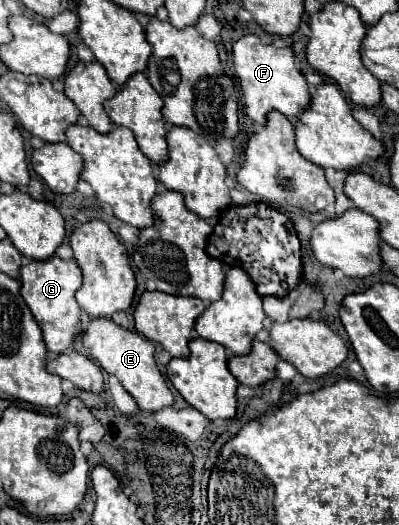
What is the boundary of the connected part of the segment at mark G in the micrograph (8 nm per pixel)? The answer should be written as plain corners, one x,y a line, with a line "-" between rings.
55,255
45,261
29,261
27,265
21,267
19,283
21,283
21,297
25,299
33,317
37,319
37,323
43,331
47,349
55,355
71,349
75,335
81,333
81,327
79,327
81,309
75,301
75,291
81,285
79,265
73,259
63,261

